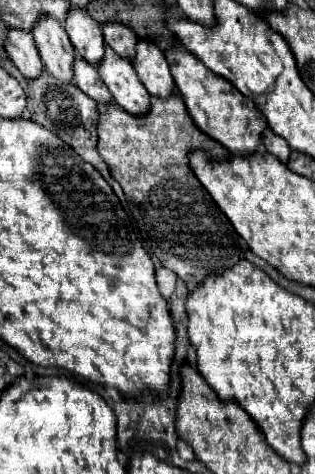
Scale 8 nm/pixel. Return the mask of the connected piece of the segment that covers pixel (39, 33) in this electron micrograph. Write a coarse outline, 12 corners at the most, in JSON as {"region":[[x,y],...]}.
{"region":[[41,18],[31,30],[43,66],[71,82],[75,60],[65,28]]}

